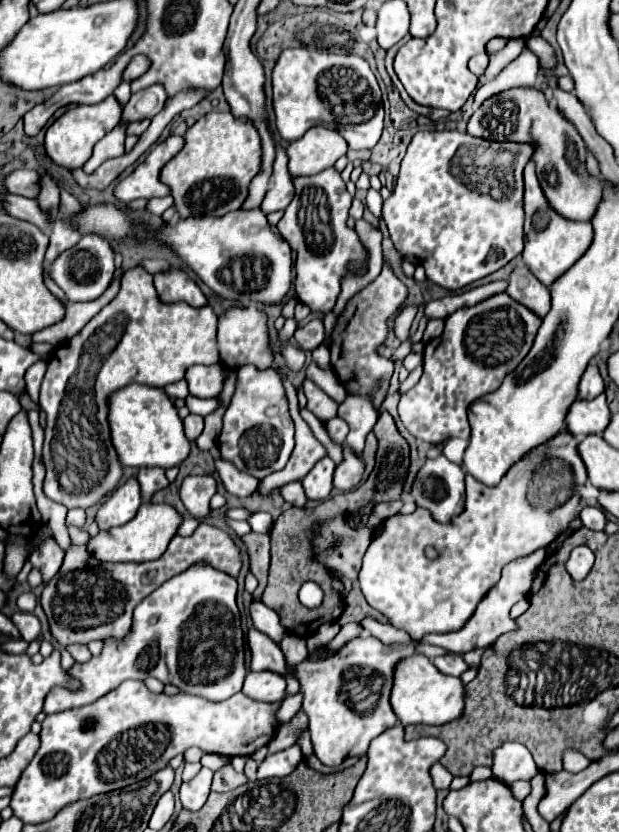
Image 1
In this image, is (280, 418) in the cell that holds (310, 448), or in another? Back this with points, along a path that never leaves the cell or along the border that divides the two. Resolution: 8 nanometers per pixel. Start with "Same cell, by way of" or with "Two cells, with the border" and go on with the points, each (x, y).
Two cells, with the border (260, 480), (282, 470), (288, 463), (295, 448), (295, 424), (290, 415), (289, 401), (285, 388)

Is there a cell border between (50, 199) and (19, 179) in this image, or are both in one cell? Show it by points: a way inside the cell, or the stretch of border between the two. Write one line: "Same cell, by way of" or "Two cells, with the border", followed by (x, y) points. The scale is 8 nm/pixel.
Two cells, with the border (37, 199), (37, 197), (40, 195), (41, 190), (42, 172)

